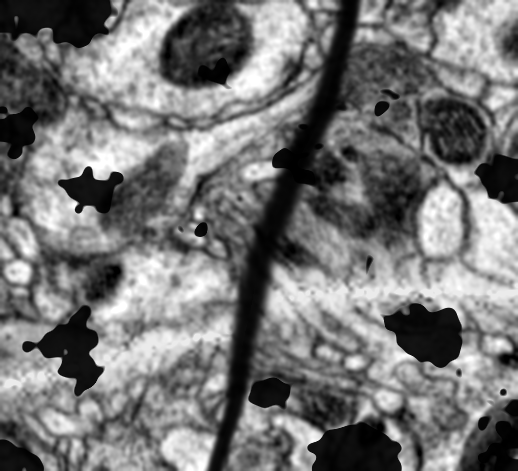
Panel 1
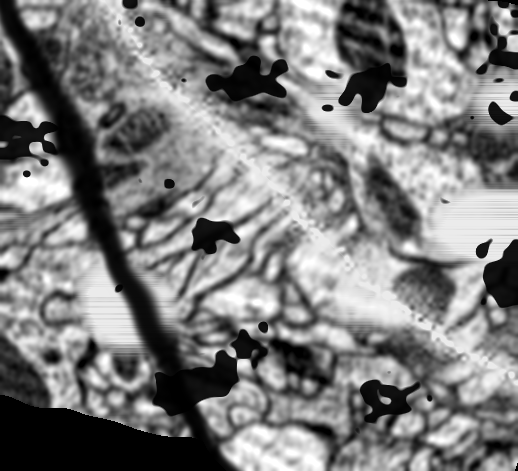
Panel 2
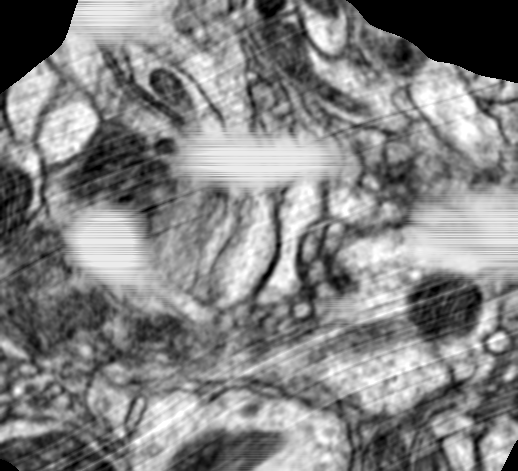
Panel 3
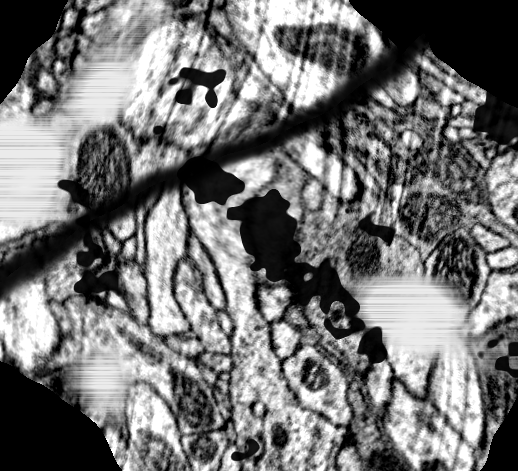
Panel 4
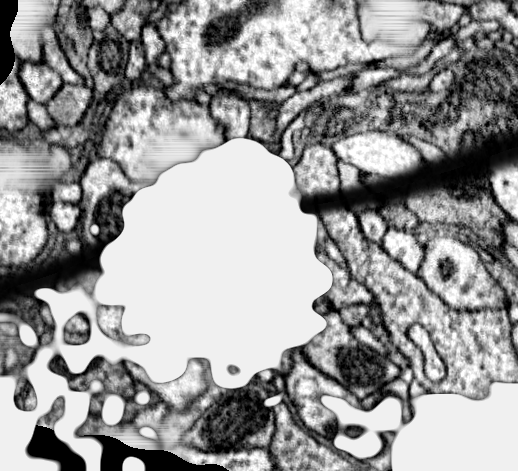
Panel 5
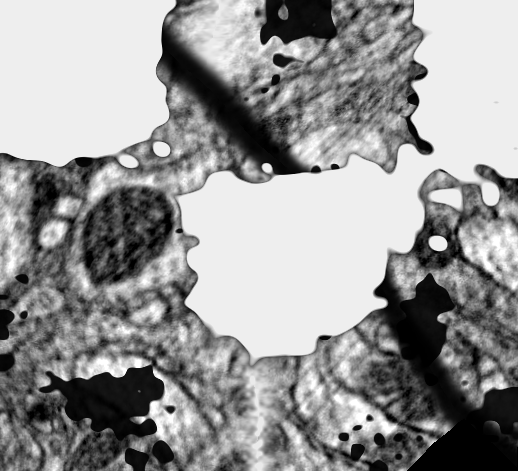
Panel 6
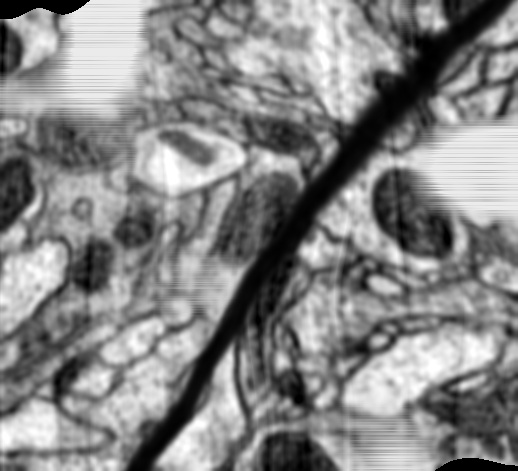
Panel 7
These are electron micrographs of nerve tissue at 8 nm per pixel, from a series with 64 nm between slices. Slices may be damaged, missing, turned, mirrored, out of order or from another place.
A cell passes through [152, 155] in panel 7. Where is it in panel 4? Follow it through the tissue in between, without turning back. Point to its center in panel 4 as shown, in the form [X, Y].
[335, 175]

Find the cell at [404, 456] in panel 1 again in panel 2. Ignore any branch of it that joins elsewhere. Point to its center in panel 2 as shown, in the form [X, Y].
[93, 401]

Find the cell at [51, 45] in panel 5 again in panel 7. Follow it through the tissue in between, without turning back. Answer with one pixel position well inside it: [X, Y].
[468, 79]

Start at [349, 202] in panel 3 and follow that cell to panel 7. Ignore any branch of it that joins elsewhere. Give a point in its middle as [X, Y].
[312, 244]

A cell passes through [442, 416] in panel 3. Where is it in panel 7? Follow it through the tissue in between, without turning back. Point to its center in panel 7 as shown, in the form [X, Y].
[442, 110]

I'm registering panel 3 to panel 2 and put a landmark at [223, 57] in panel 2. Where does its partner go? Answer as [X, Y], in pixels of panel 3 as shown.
[122, 368]

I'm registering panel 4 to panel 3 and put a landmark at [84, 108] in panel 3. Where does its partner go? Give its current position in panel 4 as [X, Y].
[396, 354]

